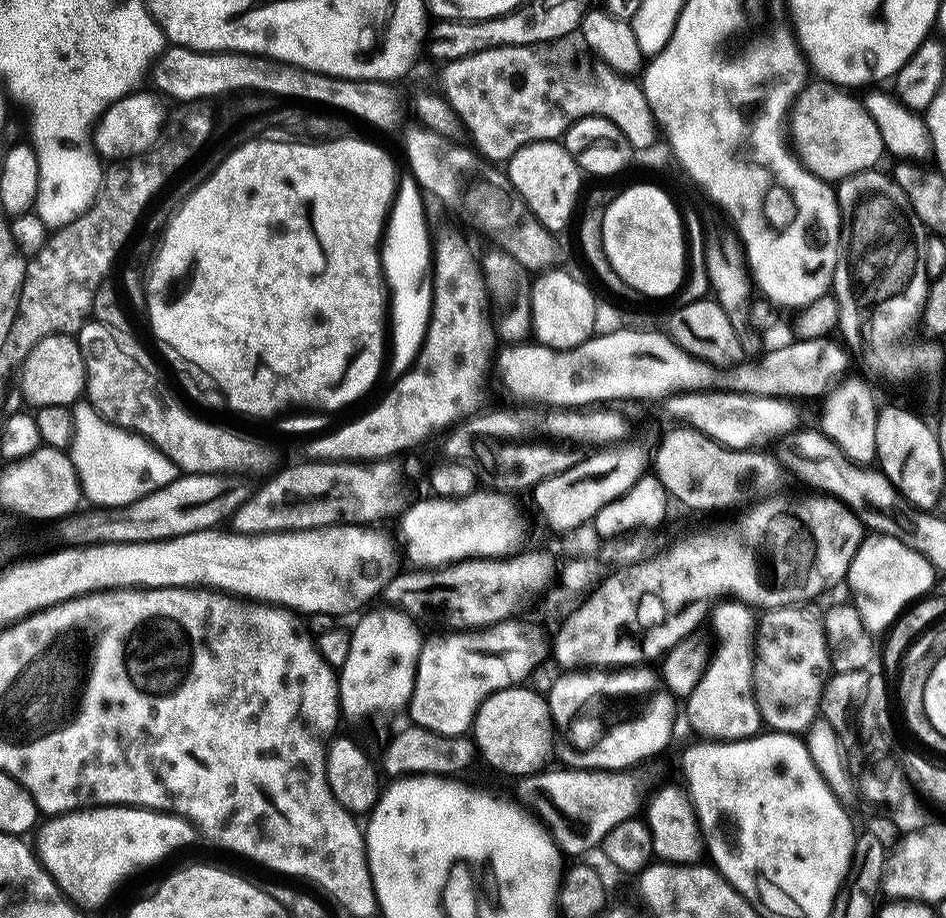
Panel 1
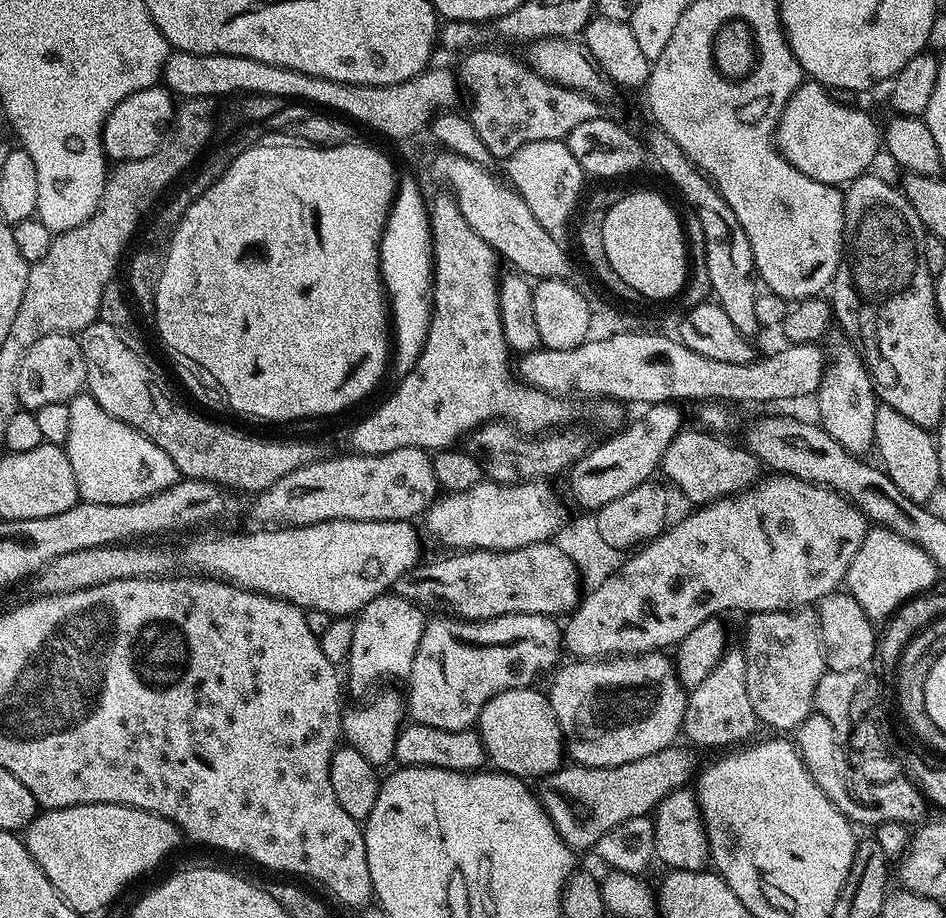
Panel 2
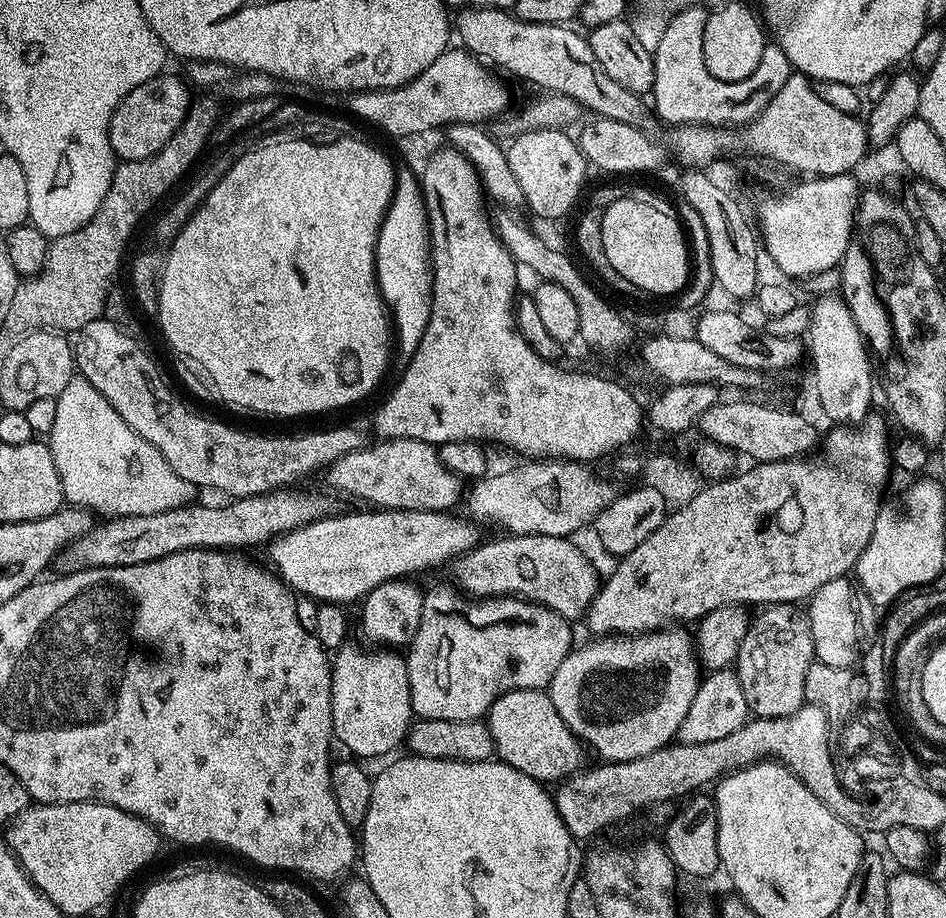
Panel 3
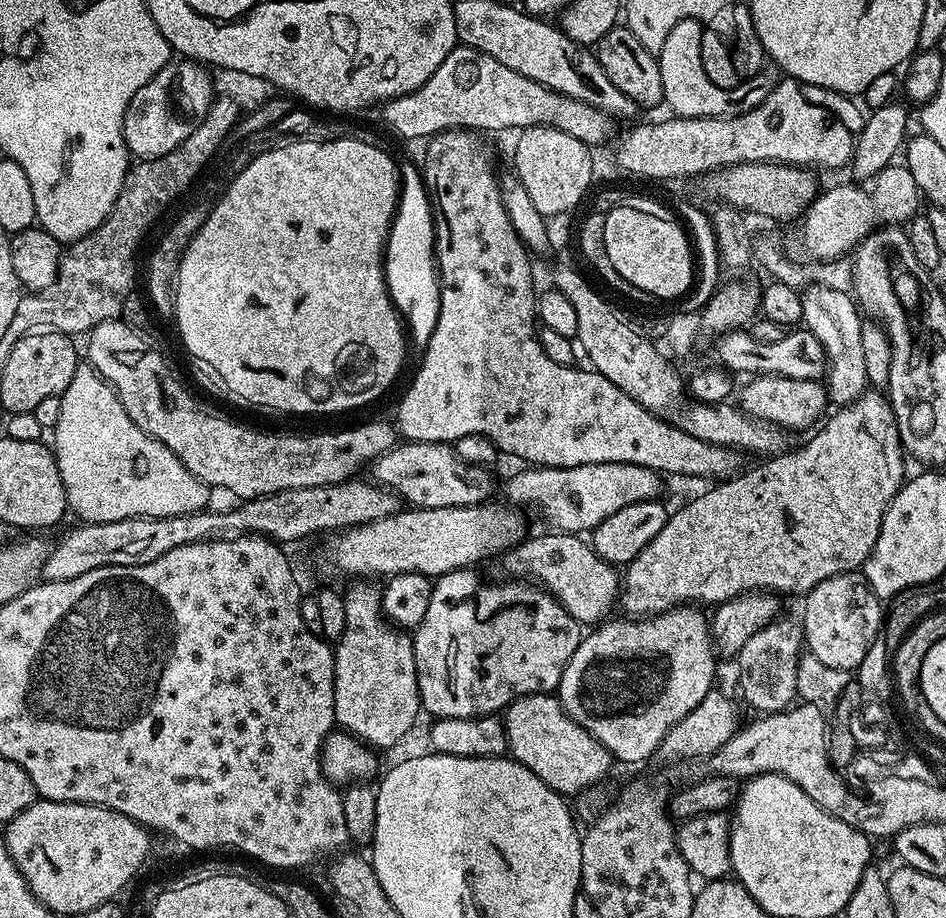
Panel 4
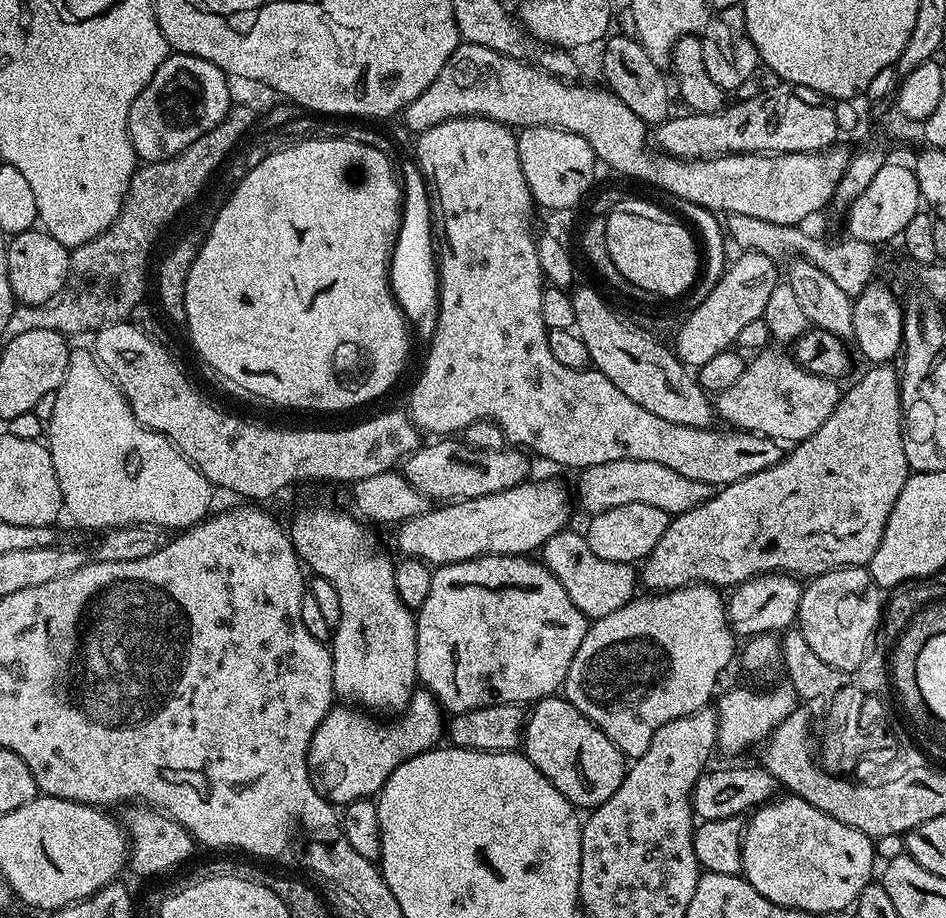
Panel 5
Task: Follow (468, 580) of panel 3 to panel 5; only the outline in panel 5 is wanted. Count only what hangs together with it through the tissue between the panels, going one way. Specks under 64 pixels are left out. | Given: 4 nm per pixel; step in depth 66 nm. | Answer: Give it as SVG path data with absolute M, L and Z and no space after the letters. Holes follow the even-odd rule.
M565 530L554 534L544 543L542 563L552 571L554 578L558 578L558 582L562 582L566 594L570 594L570 602L574 602L574 606L578 606L578 610L582 610L582 614L587 616L589 621L601 620L606 618L606 614L614 614L614 610L622 610L622 606L626 606L634 599L637 595L638 572L633 565L598 558L594 554L594 550L590 550L585 533L572 531Z

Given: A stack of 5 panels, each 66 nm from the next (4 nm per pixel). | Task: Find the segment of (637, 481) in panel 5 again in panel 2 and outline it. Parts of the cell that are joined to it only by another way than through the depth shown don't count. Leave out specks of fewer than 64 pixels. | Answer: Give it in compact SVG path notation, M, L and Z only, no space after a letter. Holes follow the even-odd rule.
M542 478L520 484L481 480L467 490L453 491L446 498L437 499L424 514L426 528L452 550L508 551L547 543L564 522L549 484Z

